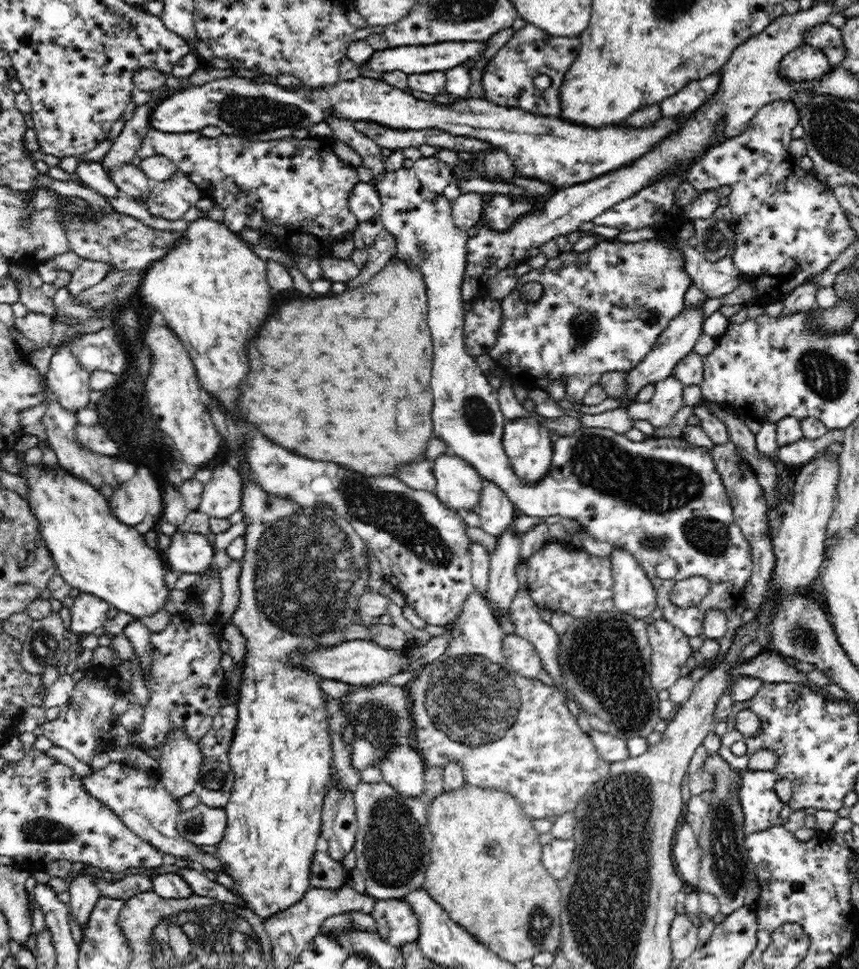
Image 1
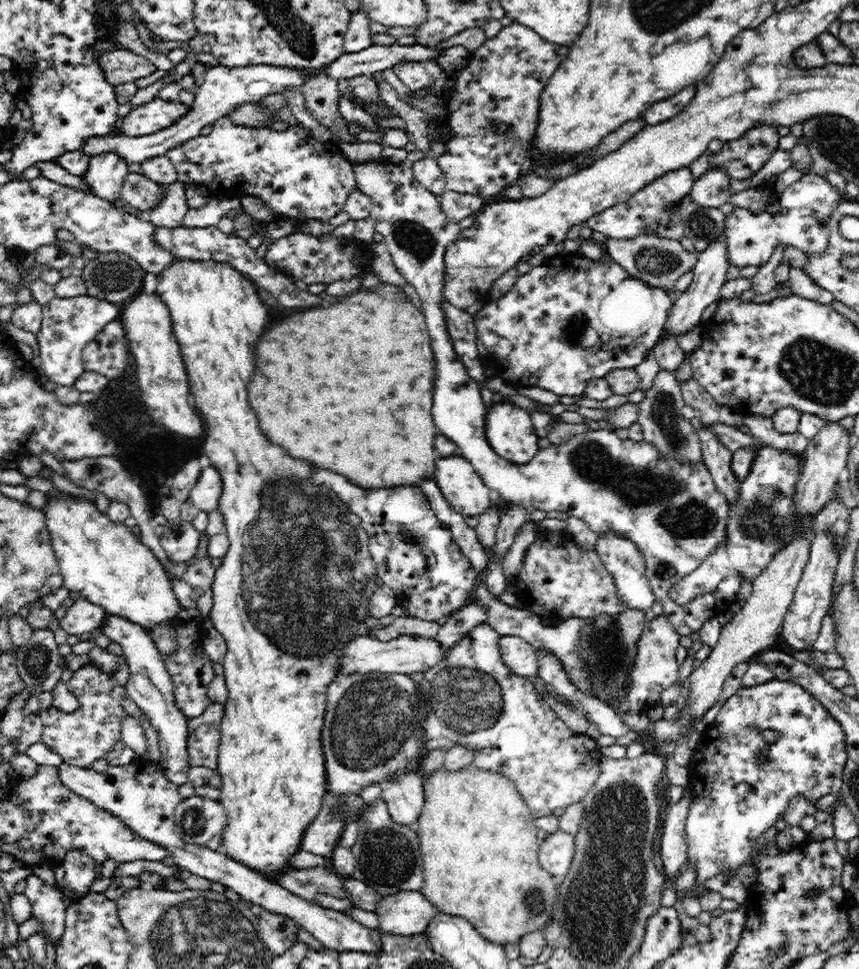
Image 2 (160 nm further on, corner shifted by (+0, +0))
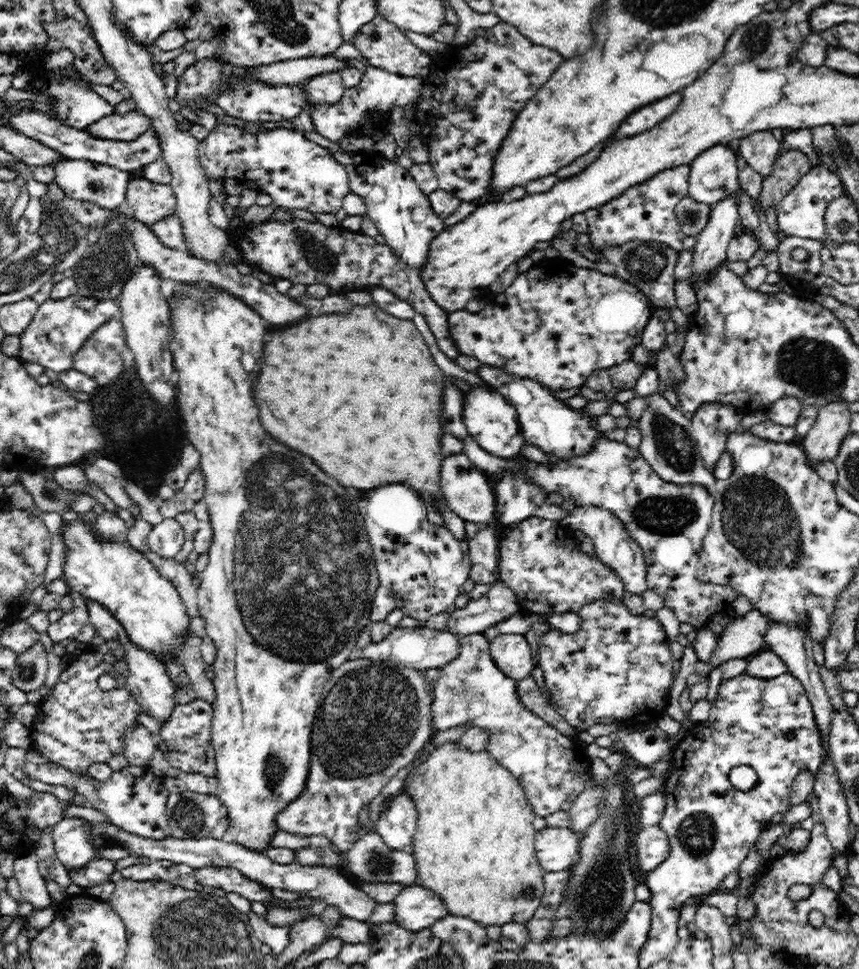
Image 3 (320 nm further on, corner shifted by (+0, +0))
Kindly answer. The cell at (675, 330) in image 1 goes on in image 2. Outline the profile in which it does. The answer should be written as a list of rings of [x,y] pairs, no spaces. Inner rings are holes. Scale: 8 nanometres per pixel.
[[[722,234],[718,238],[712,239],[702,252],[697,253],[697,261],[692,270],[692,282],[683,293],[678,293],[676,296],[665,322],[662,332],[663,338],[675,338],[676,340],[676,337],[679,336],[676,334],[686,332],[698,324],[703,324],[700,320],[702,311],[712,302],[717,302],[720,299],[720,288],[726,282],[728,267],[731,265],[728,260],[724,238],[725,235]]]

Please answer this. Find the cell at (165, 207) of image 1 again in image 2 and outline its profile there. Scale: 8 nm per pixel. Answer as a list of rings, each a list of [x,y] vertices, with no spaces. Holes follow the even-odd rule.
[[[179,180],[160,185],[160,202],[150,212],[150,222],[155,226],[179,227],[184,224],[188,209],[186,186]]]

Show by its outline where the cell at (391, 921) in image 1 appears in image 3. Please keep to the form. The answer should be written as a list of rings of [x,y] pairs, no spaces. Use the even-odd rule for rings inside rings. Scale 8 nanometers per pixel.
[[[421,884],[402,888],[393,900],[396,925],[408,931],[430,929],[440,918],[448,916],[444,901]]]

